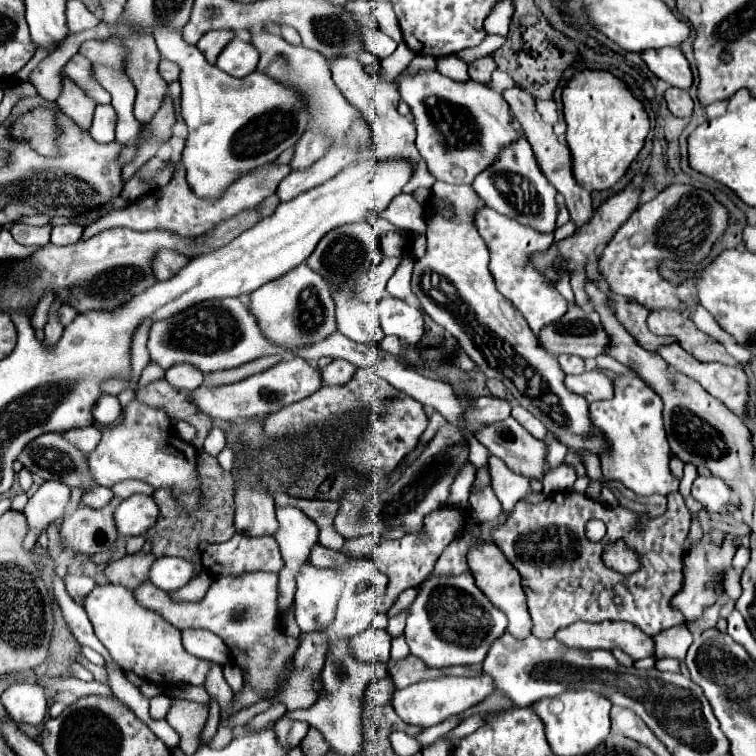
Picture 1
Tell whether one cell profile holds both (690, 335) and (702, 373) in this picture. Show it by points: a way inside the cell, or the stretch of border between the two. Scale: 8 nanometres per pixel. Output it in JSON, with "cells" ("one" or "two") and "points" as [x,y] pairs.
{"cells":"two","points":[[678,343],[688,354],[691,354],[700,362],[720,363],[736,368],[745,368]]}

